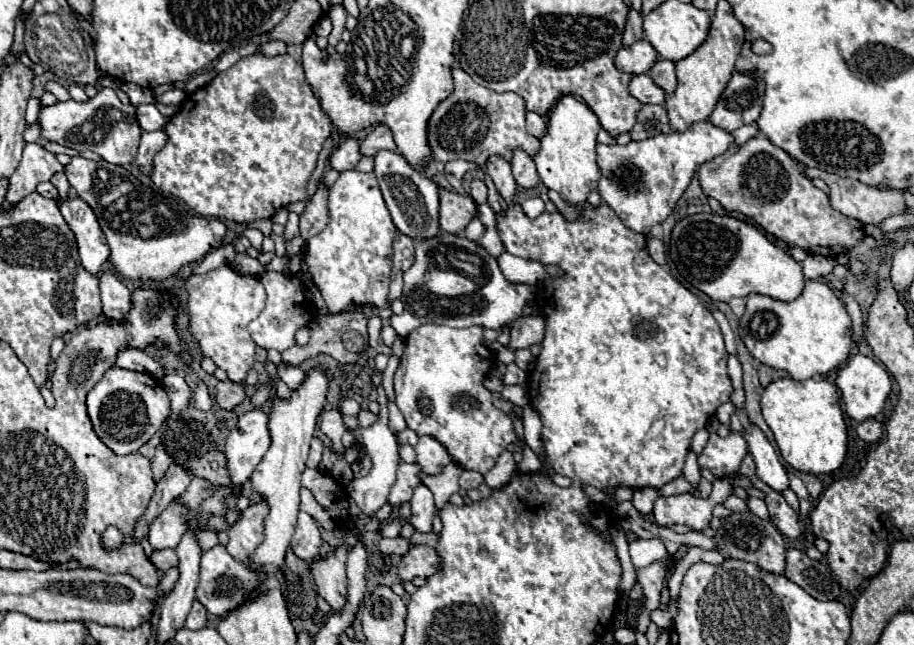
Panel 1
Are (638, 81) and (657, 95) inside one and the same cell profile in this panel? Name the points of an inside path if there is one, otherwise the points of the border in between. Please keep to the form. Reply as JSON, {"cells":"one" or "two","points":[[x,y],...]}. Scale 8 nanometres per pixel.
{"cells":"one","points":[[646,88]]}

